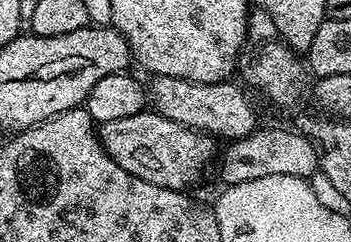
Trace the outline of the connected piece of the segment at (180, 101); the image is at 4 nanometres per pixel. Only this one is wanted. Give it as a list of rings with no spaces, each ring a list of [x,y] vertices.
[[[153,76],[148,83],[148,99],[153,110],[159,115],[168,117],[185,127],[195,127],[197,131],[223,135],[226,141],[243,139],[259,126],[260,120],[250,104],[247,92],[234,84],[234,81],[224,83],[197,83],[180,77]]]

